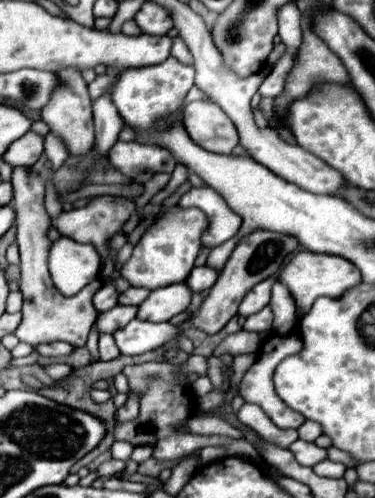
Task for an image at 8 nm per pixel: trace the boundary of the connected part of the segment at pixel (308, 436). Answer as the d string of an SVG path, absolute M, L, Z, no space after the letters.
M304 421L304 425L298 429L298 435L304 441L314 441L318 435L322 435L322 427L314 421Z

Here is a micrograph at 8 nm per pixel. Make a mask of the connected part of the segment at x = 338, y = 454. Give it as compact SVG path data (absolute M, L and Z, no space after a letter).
M330 447L327 449L328 453L328 459L334 461L334 462L341 462L343 463L346 467L354 467L354 459L348 455L348 453L344 451L340 451L339 449L335 447Z

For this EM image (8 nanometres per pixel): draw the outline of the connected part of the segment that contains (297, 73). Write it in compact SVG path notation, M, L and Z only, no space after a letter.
M302 15L302 43L298 47L298 53L296 53L296 59L294 59L294 65L292 65L292 71L288 73L288 79L284 83L284 91L274 99L274 117L276 117L276 125L272 125L272 129L280 135L280 139L284 139L286 143L292 143L296 145L296 141L292 139L292 131L288 131L288 125L286 125L286 115L288 115L288 107L290 103L296 99L296 97L302 97L310 91L310 87L316 83L316 81L338 81L338 83L350 83L350 77L344 69L344 65L340 63L340 59L336 57L336 53L314 33L312 29L312 17L308 15Z

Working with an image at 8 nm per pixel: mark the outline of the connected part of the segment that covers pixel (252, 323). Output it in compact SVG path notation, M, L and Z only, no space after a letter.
M264 307L260 313L250 315L244 323L244 329L246 331L258 331L258 333L272 331L272 311L270 311L270 307Z

